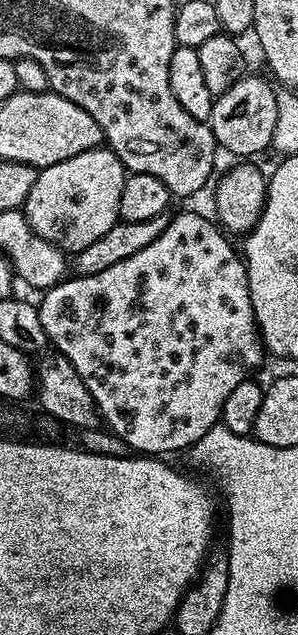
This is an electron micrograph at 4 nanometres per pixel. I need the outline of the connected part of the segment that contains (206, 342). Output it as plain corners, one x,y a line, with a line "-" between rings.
187,210
184,214
179,214
176,218
172,217
168,221
165,232
161,232
161,236
157,236
157,240
153,240
153,244
146,245
145,248
141,248
141,252
133,252
133,256
129,256
129,260
121,260
121,264
113,264
113,268
105,268
105,272
97,272
93,276
85,276
84,278
78,276
68,277
66,280
58,282
58,284
51,290
46,291
42,295
43,299
38,299
37,305
39,308
39,315
41,316
41,324
45,328
47,333
47,341
58,353
63,354
68,358
69,362
76,369
77,374
84,381
85,388
89,390
89,394
92,400
95,402
95,409
98,410
99,417
102,425
108,426
121,441
127,446
132,446
132,451
138,452
143,456
171,456
174,450
186,451
197,440
201,440
201,436
205,436
205,432
217,425
219,422
219,413
221,408
225,404
225,396
229,396
229,392
233,392
233,388
237,388
237,384
248,381
250,370
255,370
262,364
263,358
265,359
265,347
263,339
260,335
258,326
255,325
255,313
253,312
253,304
251,303
251,297
249,296
249,280
247,279
247,263
241,257
240,251
231,247
232,239
228,237
226,233
210,217
202,218
199,214
194,214
193,211

